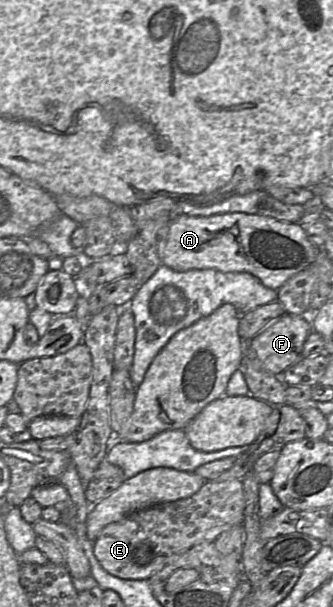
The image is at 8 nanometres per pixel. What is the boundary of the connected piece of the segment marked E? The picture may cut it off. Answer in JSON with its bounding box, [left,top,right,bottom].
[94,479,245,579]

